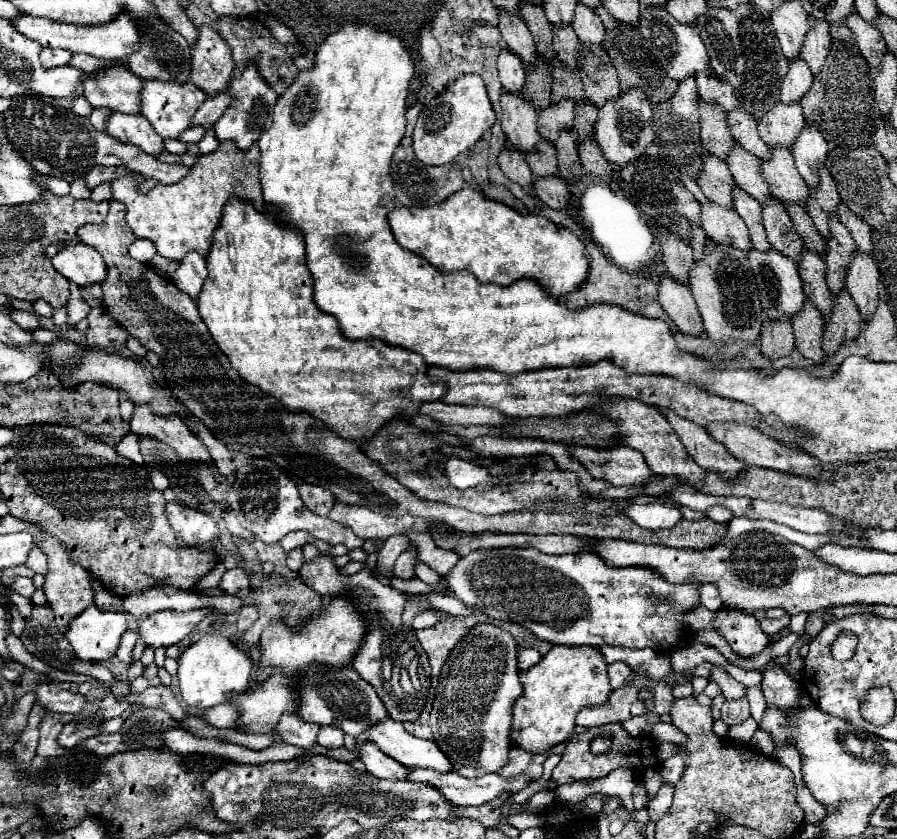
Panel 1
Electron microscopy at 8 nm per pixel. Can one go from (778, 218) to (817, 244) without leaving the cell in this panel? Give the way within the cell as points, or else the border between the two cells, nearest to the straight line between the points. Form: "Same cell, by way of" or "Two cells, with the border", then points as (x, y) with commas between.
Two cells, with the border (783, 202), (794, 227), (797, 229), (798, 235), (802, 238), (803, 246)

